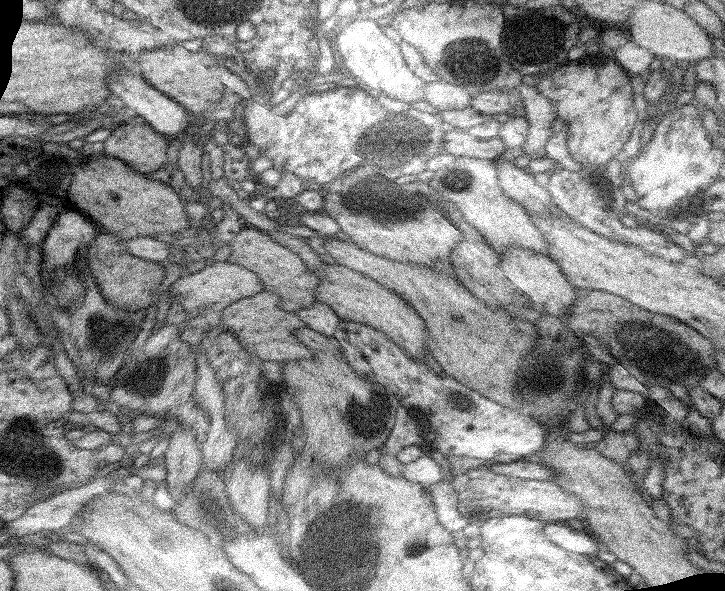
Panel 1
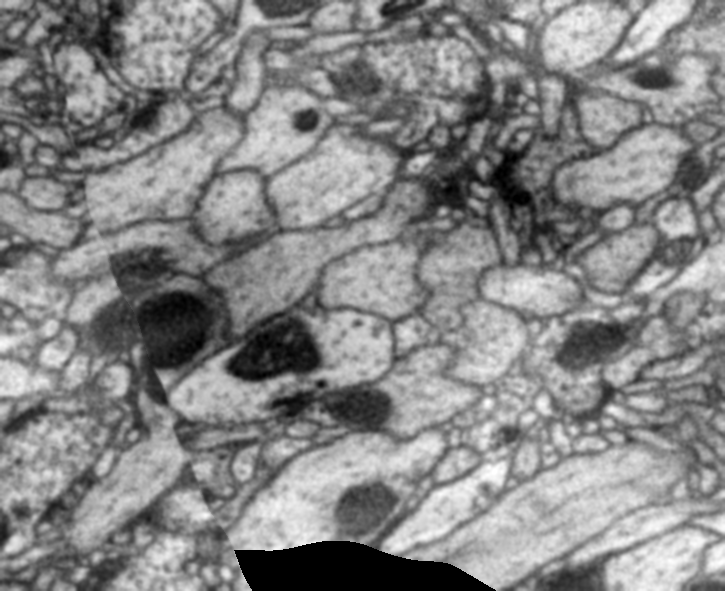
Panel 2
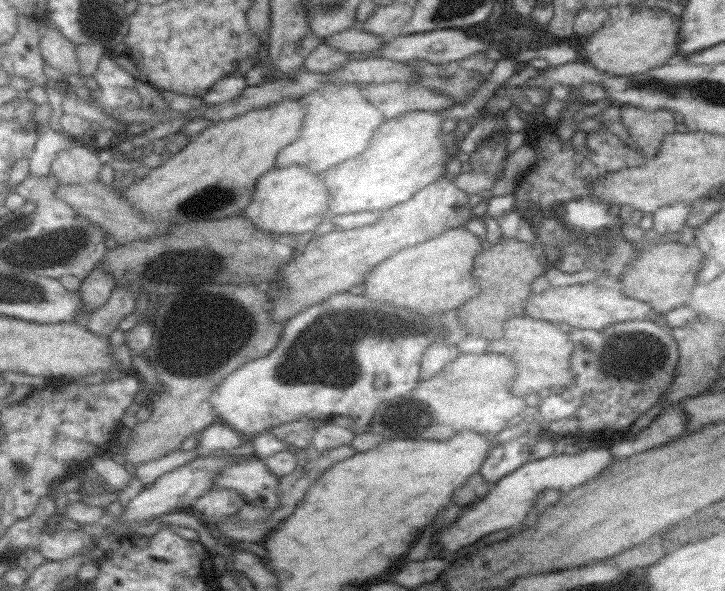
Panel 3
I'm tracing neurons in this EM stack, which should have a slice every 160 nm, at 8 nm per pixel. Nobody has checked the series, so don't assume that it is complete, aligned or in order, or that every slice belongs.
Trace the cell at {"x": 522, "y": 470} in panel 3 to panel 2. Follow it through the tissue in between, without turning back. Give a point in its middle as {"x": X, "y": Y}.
{"x": 450, "y": 507}

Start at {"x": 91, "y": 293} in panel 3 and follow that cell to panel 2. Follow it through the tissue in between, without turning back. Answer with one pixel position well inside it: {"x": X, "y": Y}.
{"x": 55, "y": 355}

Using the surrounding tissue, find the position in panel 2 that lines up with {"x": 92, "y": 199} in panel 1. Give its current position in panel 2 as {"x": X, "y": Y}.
{"x": 644, "y": 184}

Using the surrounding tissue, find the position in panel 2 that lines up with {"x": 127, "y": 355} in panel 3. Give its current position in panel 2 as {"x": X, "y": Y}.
{"x": 114, "y": 387}

